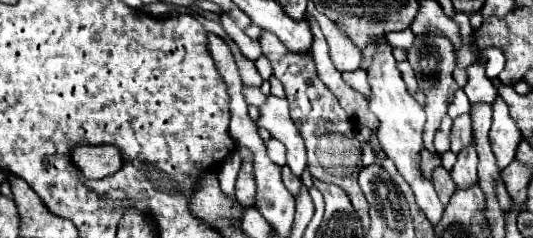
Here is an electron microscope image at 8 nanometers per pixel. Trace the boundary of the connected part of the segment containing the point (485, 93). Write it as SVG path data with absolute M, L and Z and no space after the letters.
M474 37L474 49L476 49L476 61L472 65L468 65L466 73L468 73L468 83L464 85L464 93L470 99L470 105L478 105L478 103L492 103L498 95L496 87L492 85L492 81L486 77L484 73L484 65L478 61L480 57L480 49L476 47L476 37Z

